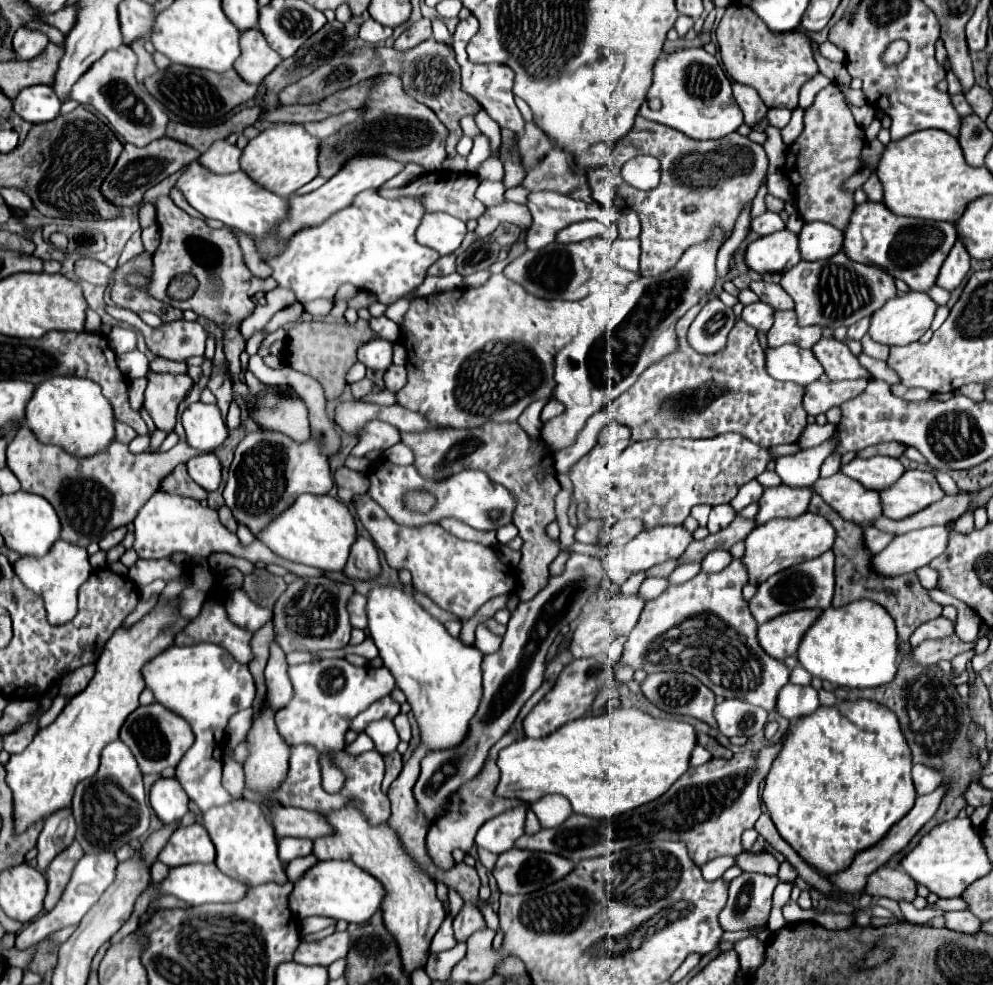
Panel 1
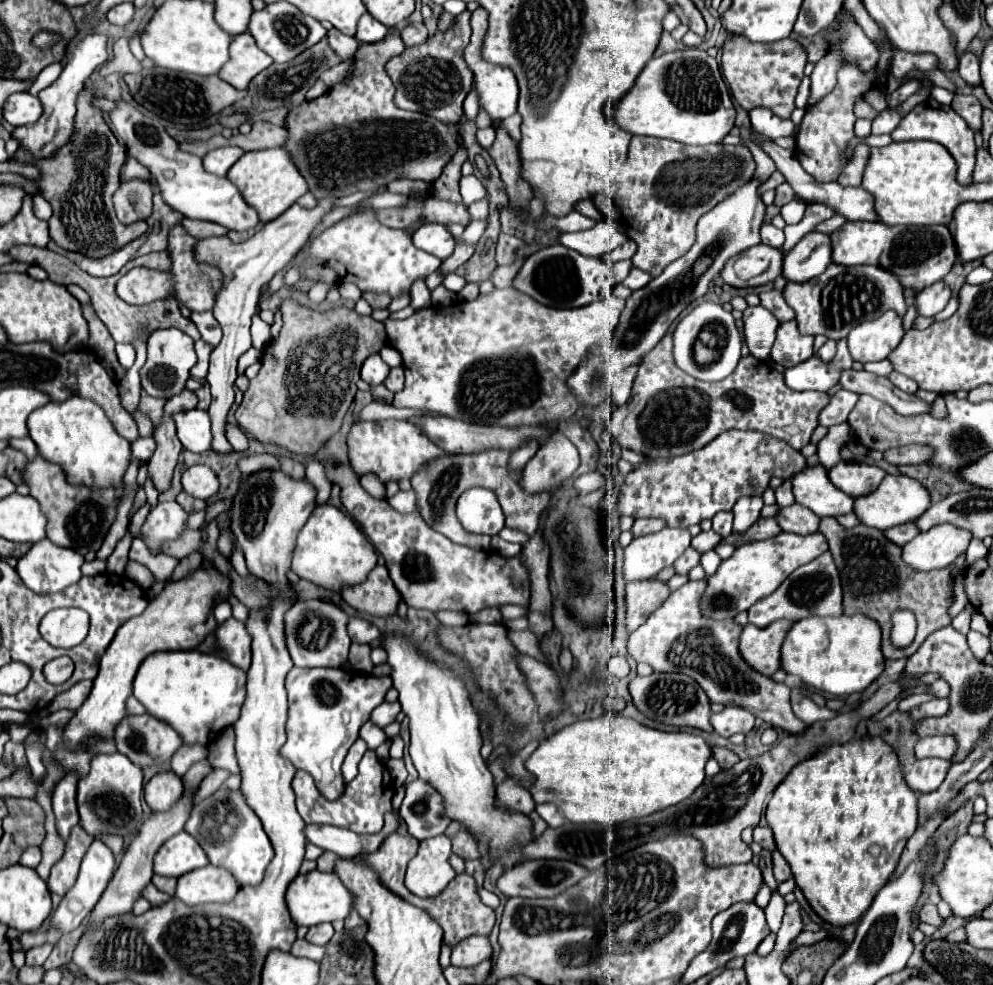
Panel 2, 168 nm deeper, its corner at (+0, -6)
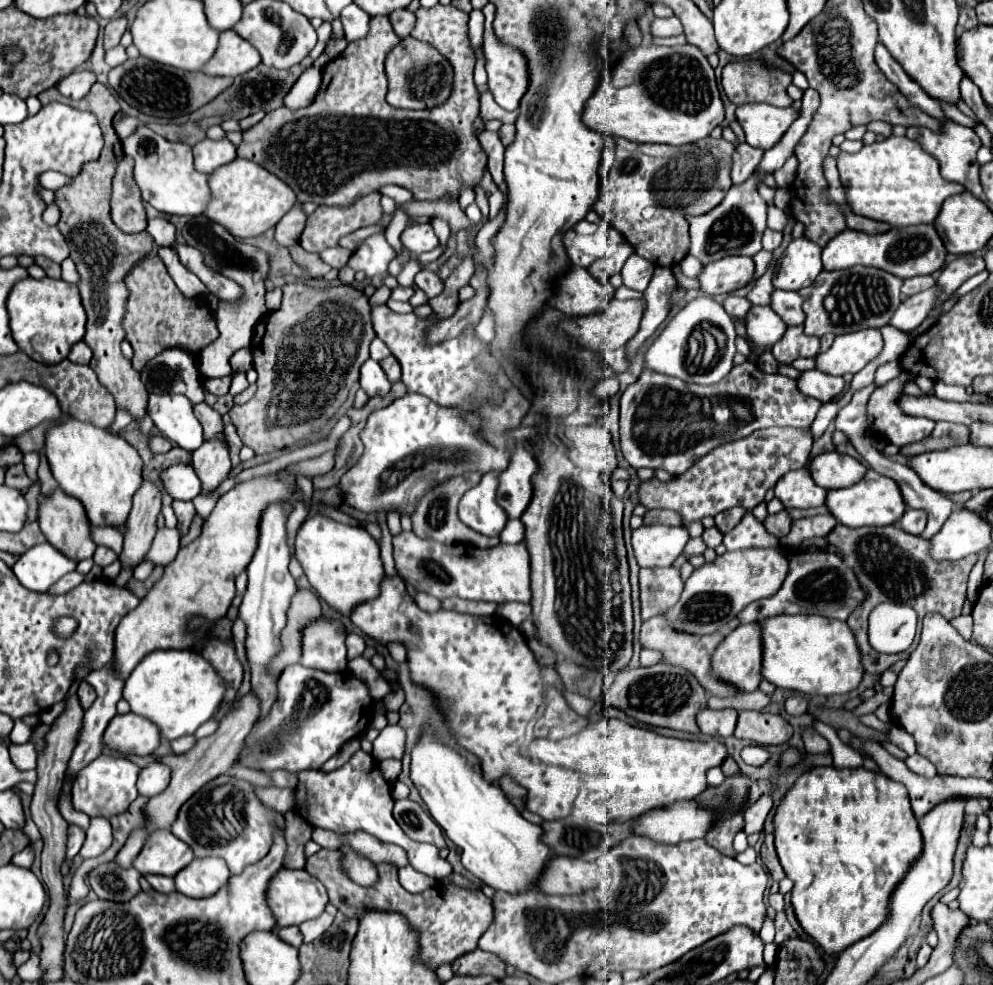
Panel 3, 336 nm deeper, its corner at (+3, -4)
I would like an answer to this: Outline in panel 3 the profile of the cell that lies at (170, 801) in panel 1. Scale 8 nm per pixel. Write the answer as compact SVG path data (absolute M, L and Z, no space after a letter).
M150 764L144 770L140 770L138 776L138 792L146 798L152 798L168 788L170 782L170 770L164 764Z

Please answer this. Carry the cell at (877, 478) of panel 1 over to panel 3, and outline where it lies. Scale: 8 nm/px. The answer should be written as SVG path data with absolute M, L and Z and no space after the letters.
M824 452L808 464L808 470L816 484L820 484L826 490L834 490L860 482L858 478L864 478L868 468L848 454Z

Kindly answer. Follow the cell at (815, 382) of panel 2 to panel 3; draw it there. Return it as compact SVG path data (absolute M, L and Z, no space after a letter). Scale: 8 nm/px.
M816 368L804 370L796 380L796 384L800 386L800 392L804 392L806 396L818 398L822 402L830 402L844 390L842 376L824 374L822 370L816 370Z

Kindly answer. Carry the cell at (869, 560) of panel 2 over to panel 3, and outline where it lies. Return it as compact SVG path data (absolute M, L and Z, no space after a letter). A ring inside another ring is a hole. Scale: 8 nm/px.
M838 524L832 534L826 536L828 544L834 546L844 564L856 574L862 590L866 592L864 602L850 614L848 624L852 626L856 640L860 644L860 650L864 654L864 668L870 672L884 672L888 670L894 662L906 660L912 650L916 650L918 640L920 640L920 630L922 630L922 618L930 612L942 614L946 620L954 620L962 612L962 604L966 600L966 582L972 566L976 564L976 556L966 556L956 562L936 562L928 556L928 540L920 536L906 534L900 530L896 524L884 526L884 528L846 528ZM882 602L900 602L908 604L916 610L918 614L918 636L914 638L914 644L900 654L888 656L882 652L876 652L870 642L868 642L868 616L874 610L874 606Z

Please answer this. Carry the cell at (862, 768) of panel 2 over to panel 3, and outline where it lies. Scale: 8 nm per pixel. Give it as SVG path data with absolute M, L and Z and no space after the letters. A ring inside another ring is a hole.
M816 766L808 774L798 776L798 780L792 784L792 788L786 792L786 796L780 800L780 806L774 812L774 840L776 840L776 852L778 852L778 858L780 858L780 864L782 864L784 872L786 872L786 876L794 882L794 888L792 888L794 912L796 912L804 932L808 932L828 954L842 952L852 942L872 934L886 920L888 896L890 896L892 888L908 872L910 864L918 858L918 854L922 850L922 838L920 838L918 822L916 822L916 818L912 814L906 788L900 786L898 782L892 782L890 778L884 778L884 774L880 774L880 772L866 770L864 766L860 766L860 768L842 768L842 772L836 766ZM878 868L884 872L884 884L876 882L876 870Z

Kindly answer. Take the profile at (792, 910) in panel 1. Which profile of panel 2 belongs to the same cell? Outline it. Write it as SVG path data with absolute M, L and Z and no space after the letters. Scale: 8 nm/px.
M773 892L771 896L771 902L769 906L765 908L765 916L767 916L767 924L771 928L773 934L779 932L779 926L781 926L781 918L783 918L783 908L785 908L785 900L779 892Z

